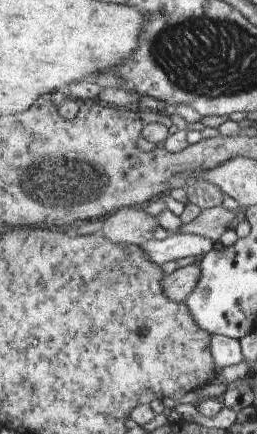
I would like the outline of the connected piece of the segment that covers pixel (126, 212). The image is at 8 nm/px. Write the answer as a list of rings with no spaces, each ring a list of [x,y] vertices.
[[[144,206],[121,209],[115,214],[108,216],[104,222],[100,233],[104,235],[104,238],[108,238],[110,242],[118,244],[147,244],[154,239],[156,228],[161,226],[160,222],[158,222],[158,217],[148,214],[144,210]]]

